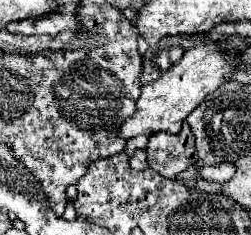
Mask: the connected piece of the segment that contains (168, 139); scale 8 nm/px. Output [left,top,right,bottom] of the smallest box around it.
[146,124,198,180]

